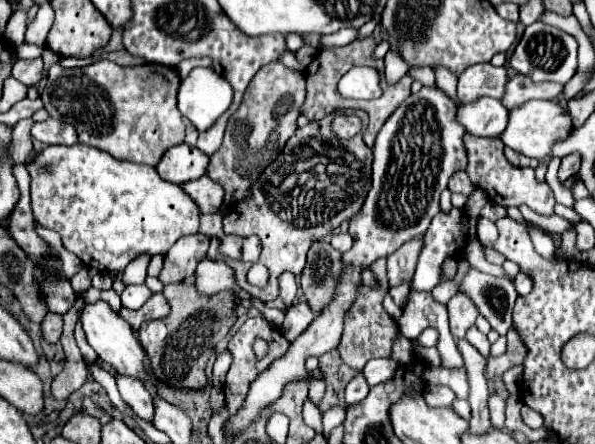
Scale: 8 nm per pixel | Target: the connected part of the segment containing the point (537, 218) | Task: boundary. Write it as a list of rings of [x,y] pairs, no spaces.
[[[521,205],[521,207],[519,207],[519,211],[523,213],[525,221],[531,221],[531,223],[539,225],[539,227],[541,227],[541,229],[545,229],[545,231],[563,233],[565,229],[569,229],[569,227],[571,227],[571,223],[569,223],[567,219],[563,219],[563,217],[559,217],[559,215],[551,215],[551,217],[539,215],[539,213],[535,213],[533,209],[529,209],[527,205]]]

